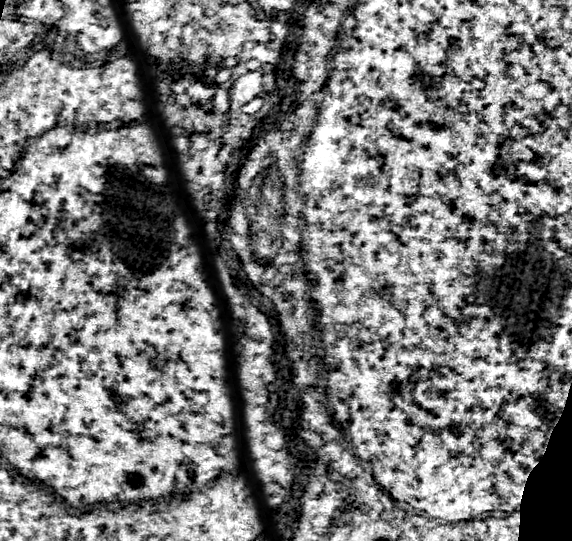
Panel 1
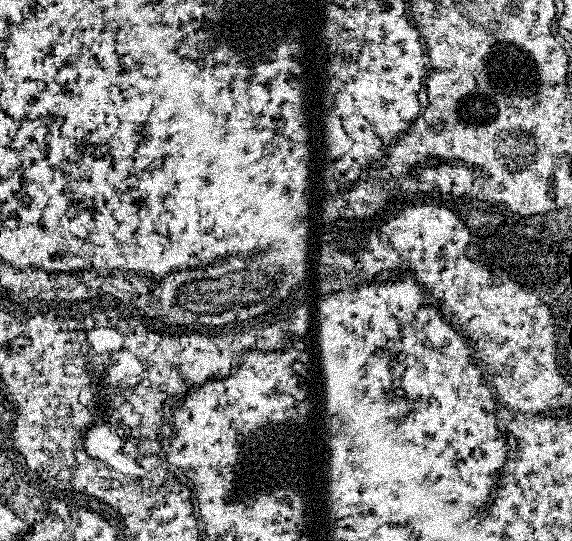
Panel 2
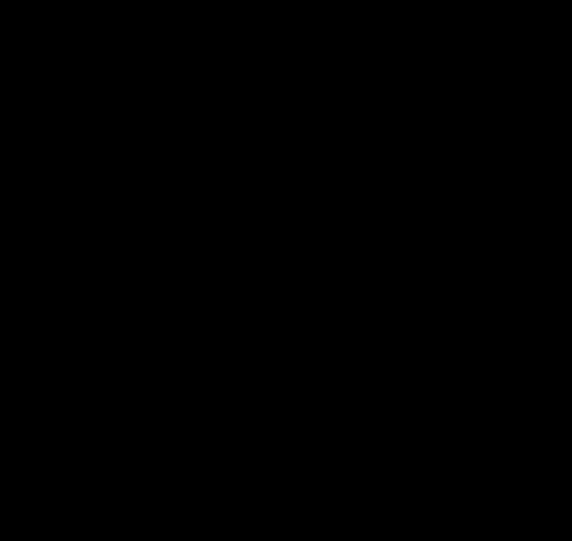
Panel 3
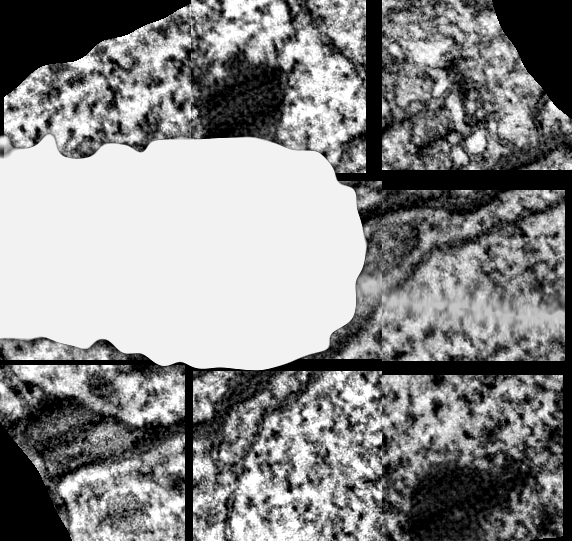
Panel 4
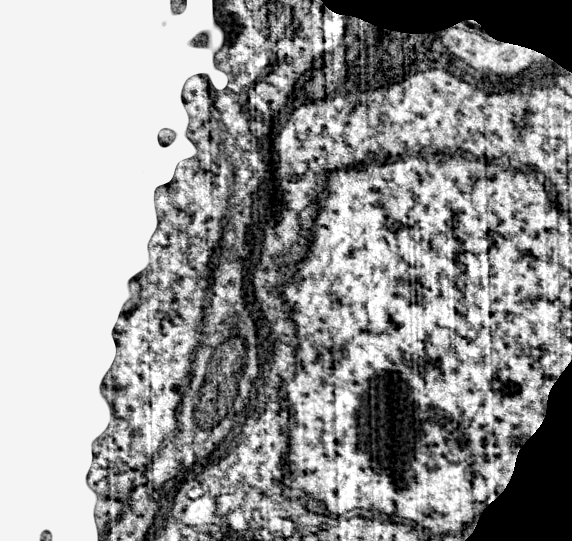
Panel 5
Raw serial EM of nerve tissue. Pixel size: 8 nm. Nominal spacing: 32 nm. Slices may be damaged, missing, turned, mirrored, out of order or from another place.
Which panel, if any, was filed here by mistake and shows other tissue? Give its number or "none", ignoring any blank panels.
none

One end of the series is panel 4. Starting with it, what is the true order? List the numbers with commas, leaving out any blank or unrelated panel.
4, 1, 5, 2

